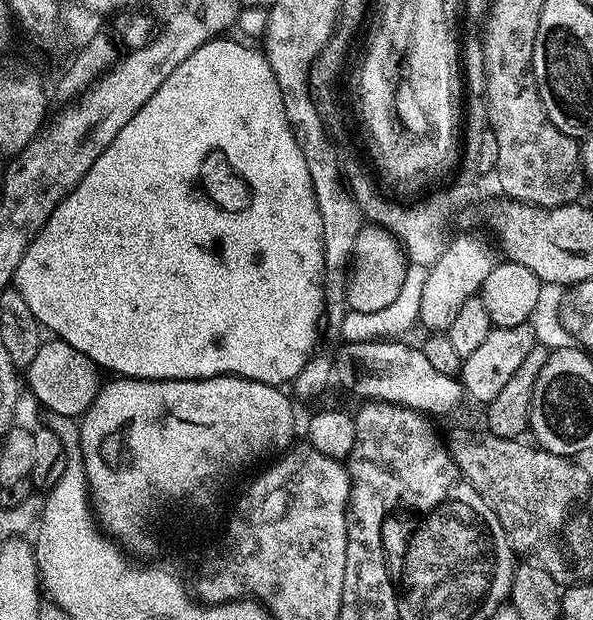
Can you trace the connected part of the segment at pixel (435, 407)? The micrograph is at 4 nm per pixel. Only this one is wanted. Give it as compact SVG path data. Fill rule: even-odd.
M368 342L349 345L350 370L354 375L350 378L350 386L359 394L359 399L375 402L391 402L397 406L406 406L410 410L419 411L427 416L434 414L450 414L464 399L462 383L455 375L436 372L432 364L422 355L421 349L414 346L396 346L400 344L371 344Z

